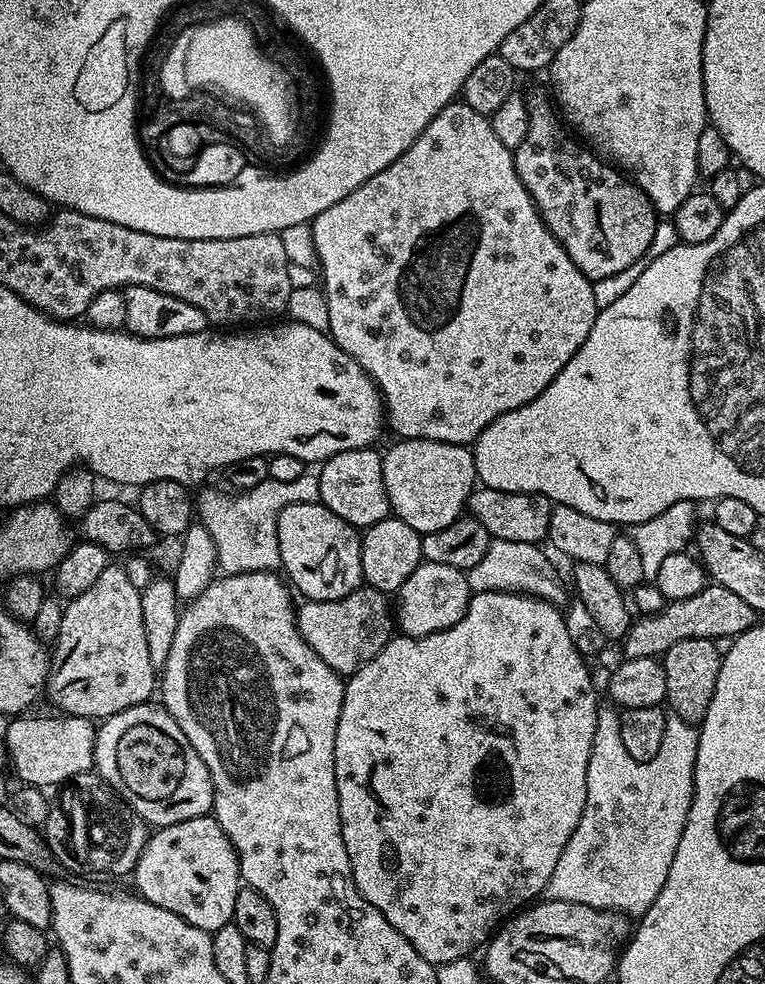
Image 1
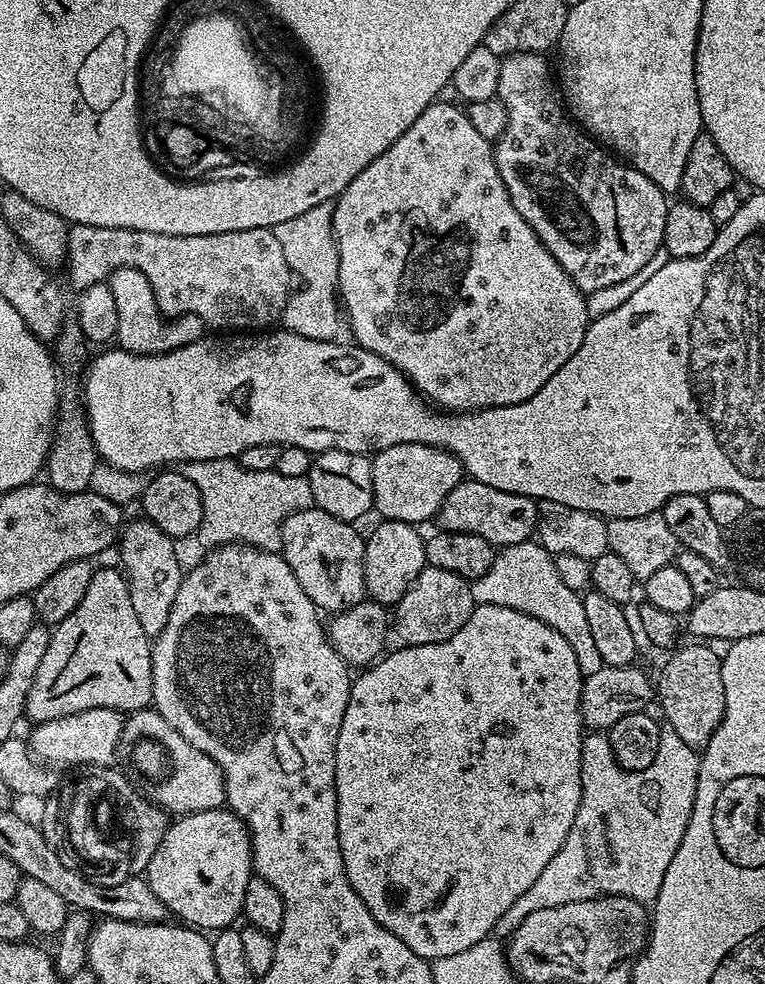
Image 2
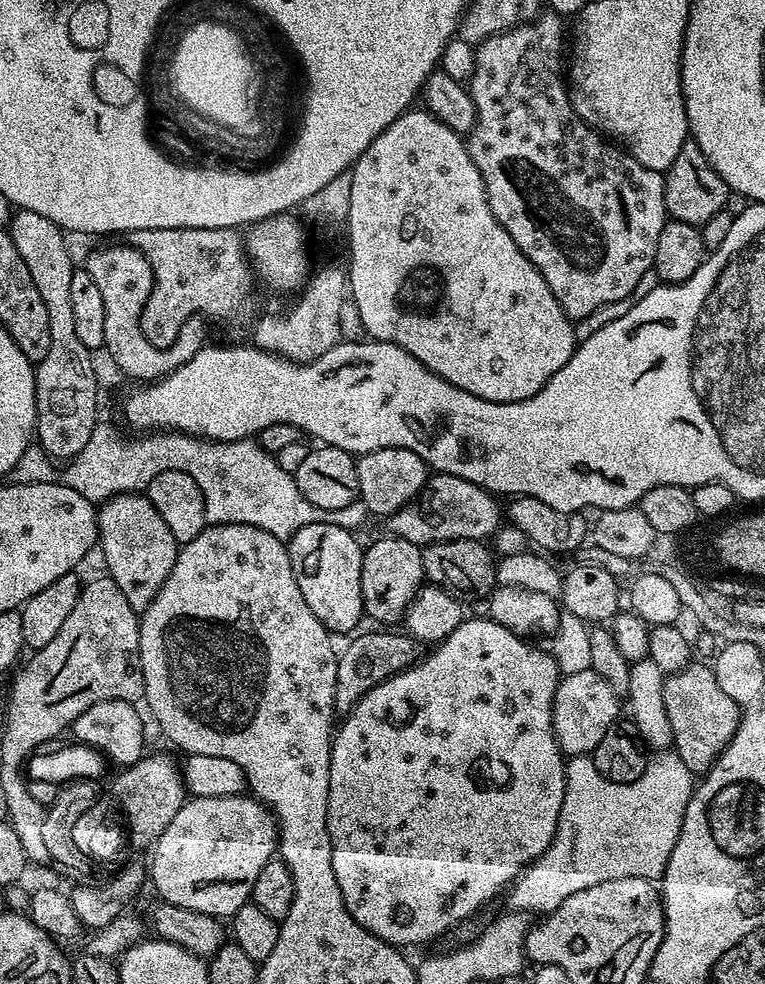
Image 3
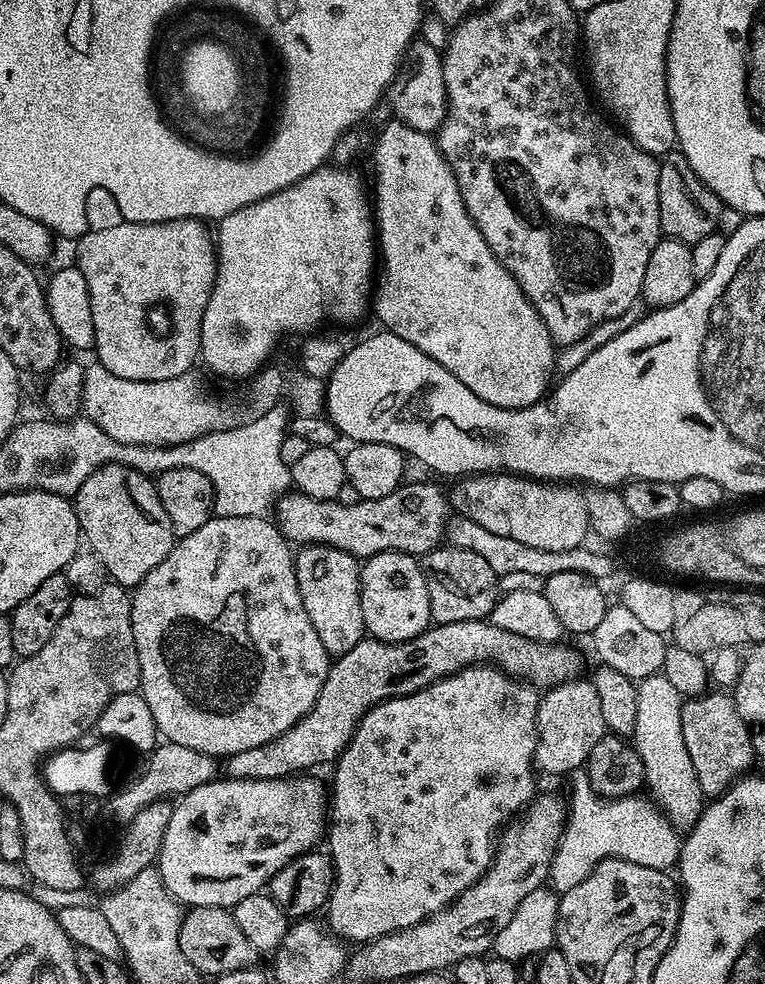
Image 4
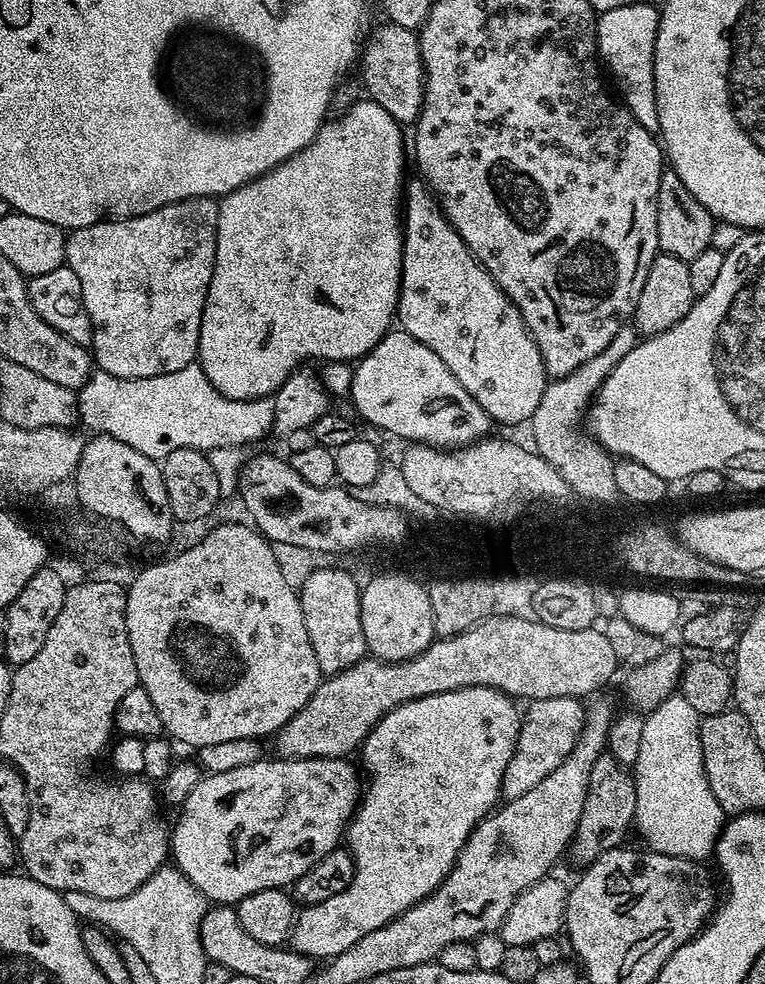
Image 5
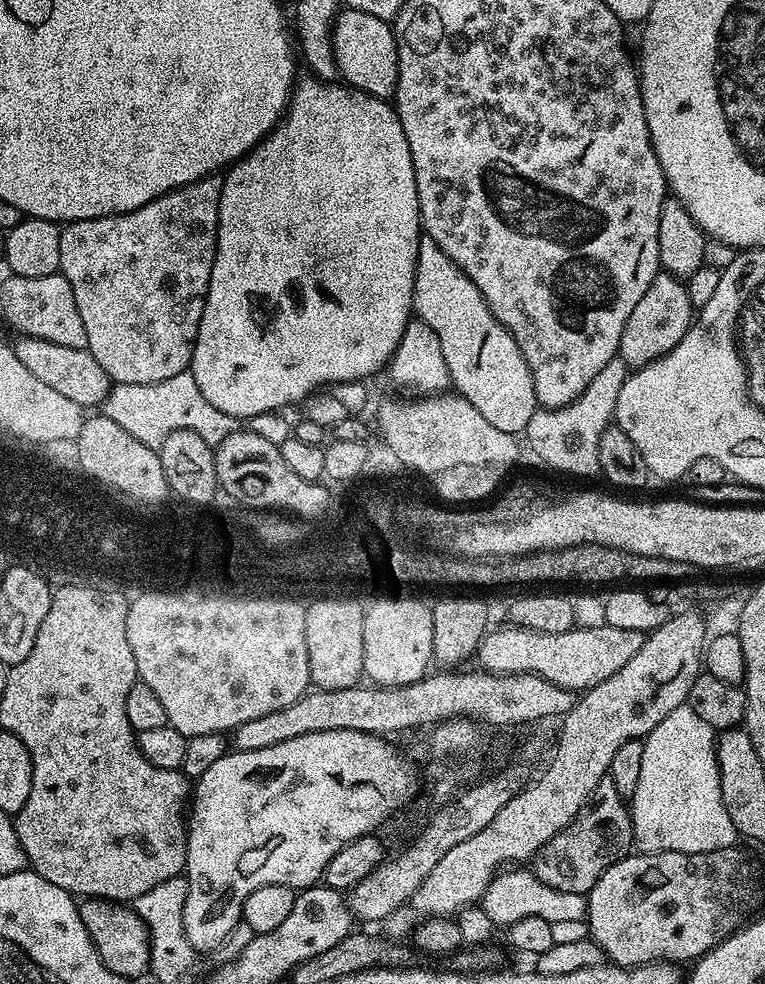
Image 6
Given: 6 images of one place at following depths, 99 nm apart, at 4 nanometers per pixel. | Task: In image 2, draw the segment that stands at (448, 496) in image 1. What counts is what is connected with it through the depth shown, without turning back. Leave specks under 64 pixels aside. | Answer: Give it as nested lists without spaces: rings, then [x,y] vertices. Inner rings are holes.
[[[399,444],[398,446],[390,446],[386,450],[375,453],[371,457],[372,461],[372,477],[374,478],[374,498],[372,503],[375,511],[385,520],[397,520],[398,522],[406,522],[407,524],[423,525],[423,520],[430,521],[439,514],[443,502],[447,495],[465,475],[465,470],[458,462],[456,456],[450,455],[446,450],[441,448],[431,448],[425,444]]]

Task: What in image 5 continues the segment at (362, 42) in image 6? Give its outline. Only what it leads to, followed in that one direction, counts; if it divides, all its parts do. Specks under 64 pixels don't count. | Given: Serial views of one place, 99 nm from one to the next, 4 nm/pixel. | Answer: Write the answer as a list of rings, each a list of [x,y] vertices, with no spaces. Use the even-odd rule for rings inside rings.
[[[391,22],[385,25],[385,28],[378,29],[372,37],[369,35],[363,45],[358,57],[358,69],[360,68],[358,80],[367,99],[378,102],[378,106],[382,106],[382,110],[386,110],[386,114],[390,114],[390,118],[394,118],[402,126],[412,126],[420,116],[420,109],[424,107],[424,67],[420,57],[420,42],[413,29],[403,28]]]

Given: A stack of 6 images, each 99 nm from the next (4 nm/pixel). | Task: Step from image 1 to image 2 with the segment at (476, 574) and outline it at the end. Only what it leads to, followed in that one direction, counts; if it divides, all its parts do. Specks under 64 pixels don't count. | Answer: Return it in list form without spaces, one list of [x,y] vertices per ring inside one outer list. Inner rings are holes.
[[[534,540],[503,546],[497,551],[486,574],[471,581],[474,603],[506,606],[538,617],[567,639],[574,656],[578,658],[580,672],[587,674],[600,670],[604,663],[591,637],[590,626],[587,625],[583,597],[566,582],[556,562],[557,559]]]

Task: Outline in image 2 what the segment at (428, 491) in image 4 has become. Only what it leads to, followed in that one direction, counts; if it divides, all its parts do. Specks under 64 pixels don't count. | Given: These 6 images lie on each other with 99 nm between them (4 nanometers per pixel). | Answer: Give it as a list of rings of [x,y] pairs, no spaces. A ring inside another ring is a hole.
[[[466,478],[447,495],[436,517],[443,531],[478,534],[493,547],[529,541],[537,531],[540,519],[539,503],[530,496],[510,494],[477,480]]]

